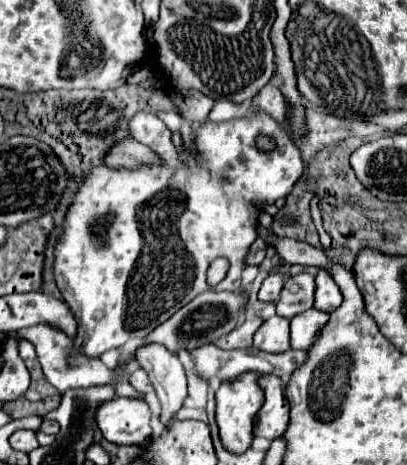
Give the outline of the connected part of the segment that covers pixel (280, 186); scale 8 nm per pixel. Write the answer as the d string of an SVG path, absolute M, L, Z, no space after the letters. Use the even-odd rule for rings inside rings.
M254 111L252 115L222 123L206 121L196 127L196 157L190 157L188 147L178 149L172 143L172 131L152 113L134 113L128 123L128 133L134 141L150 147L160 157L160 165L144 165L138 169L90 169L66 209L64 229L54 247L54 279L78 323L72 343L76 351L90 359L100 359L102 353L122 347L128 339L144 339L150 331L168 321L170 315L182 309L182 305L188 305L196 295L212 289L206 283L206 271L216 257L226 257L230 261L228 275L216 285L216 291L240 291L246 255L258 237L256 225L260 211L264 205L288 197L304 171L300 149L286 129L264 111ZM258 135L274 137L276 149L272 153L258 151L254 145Z

